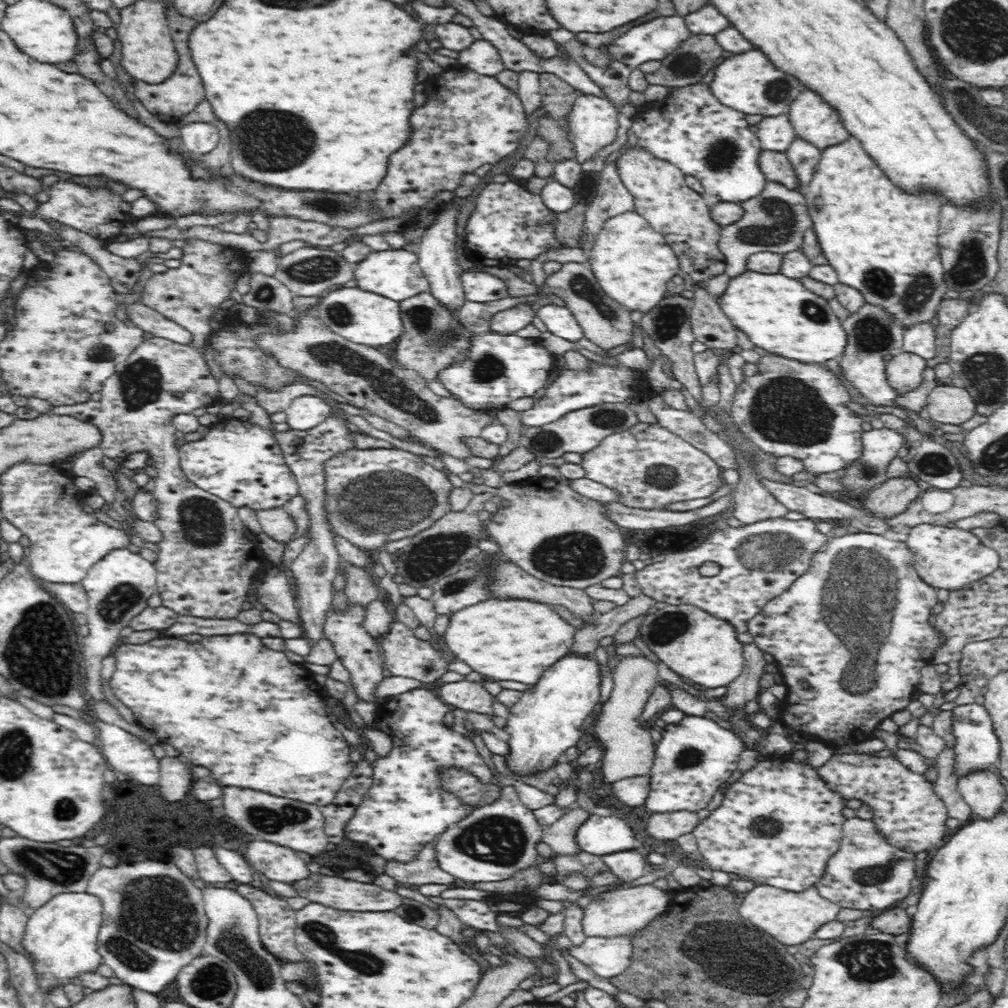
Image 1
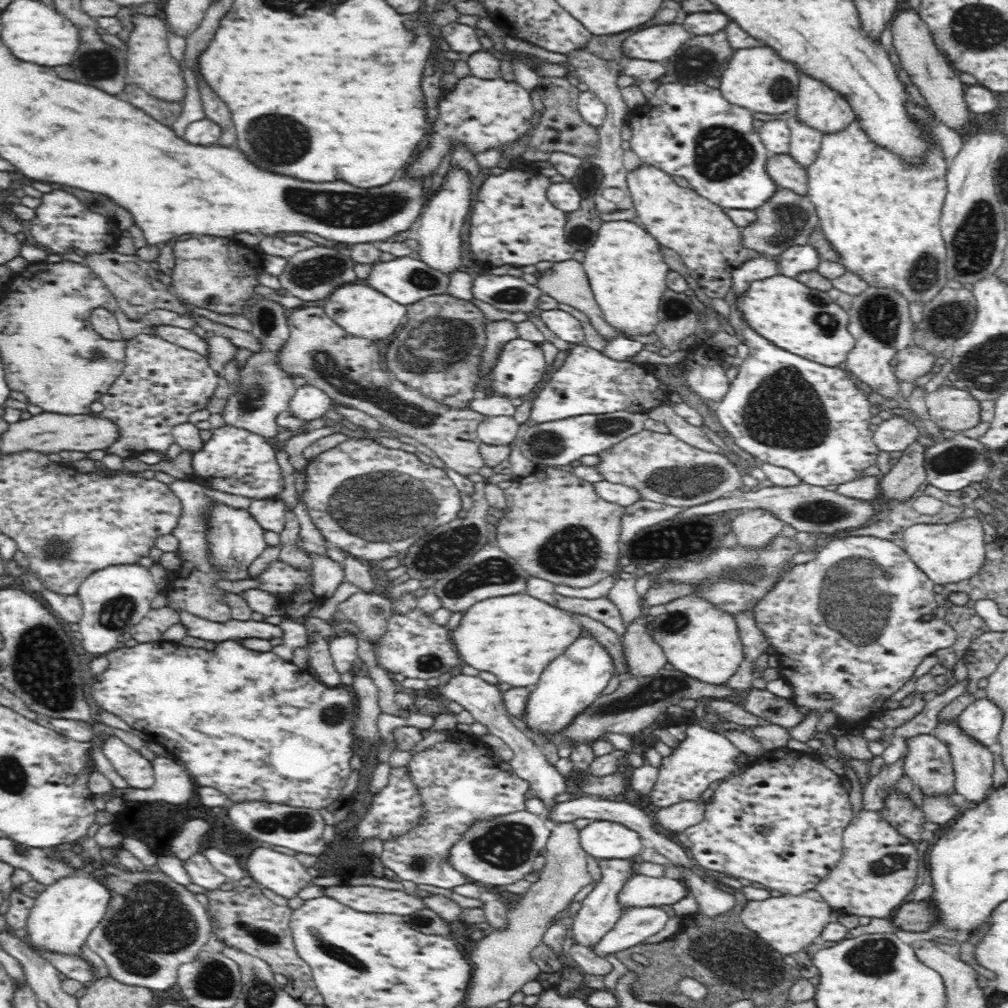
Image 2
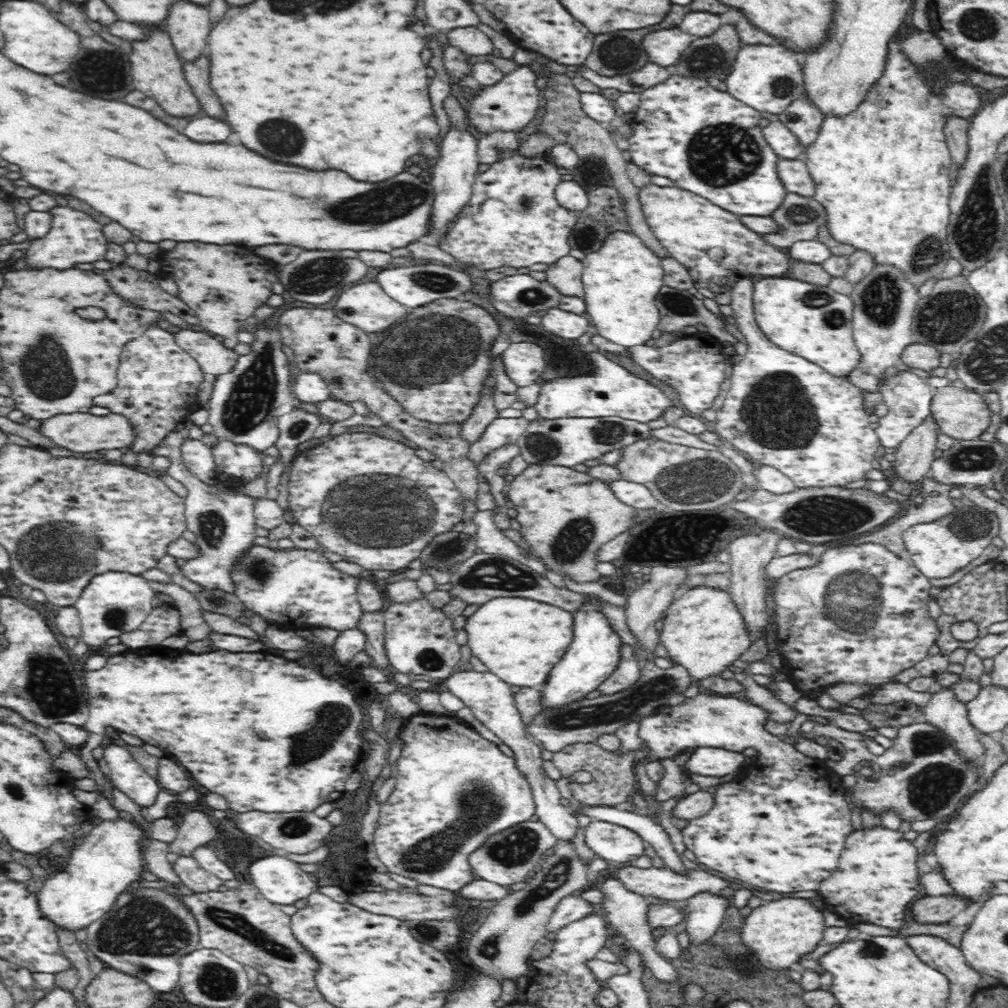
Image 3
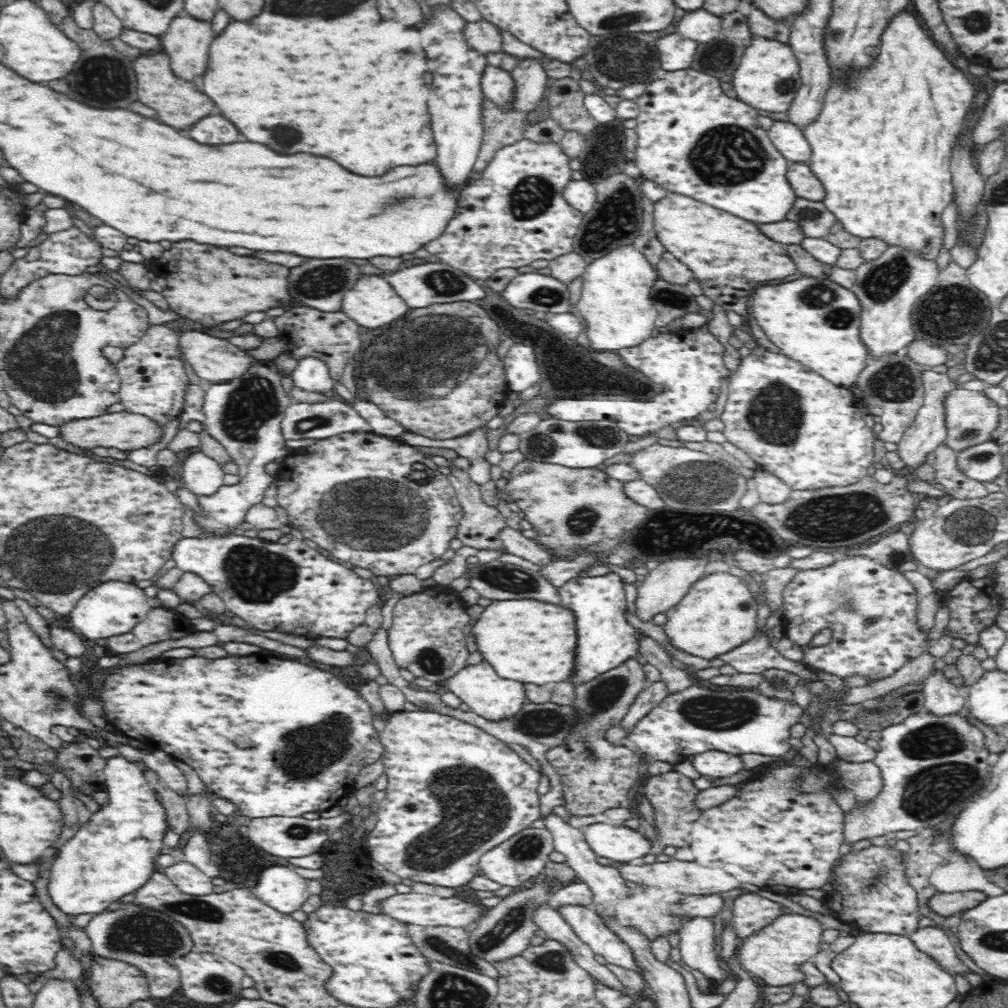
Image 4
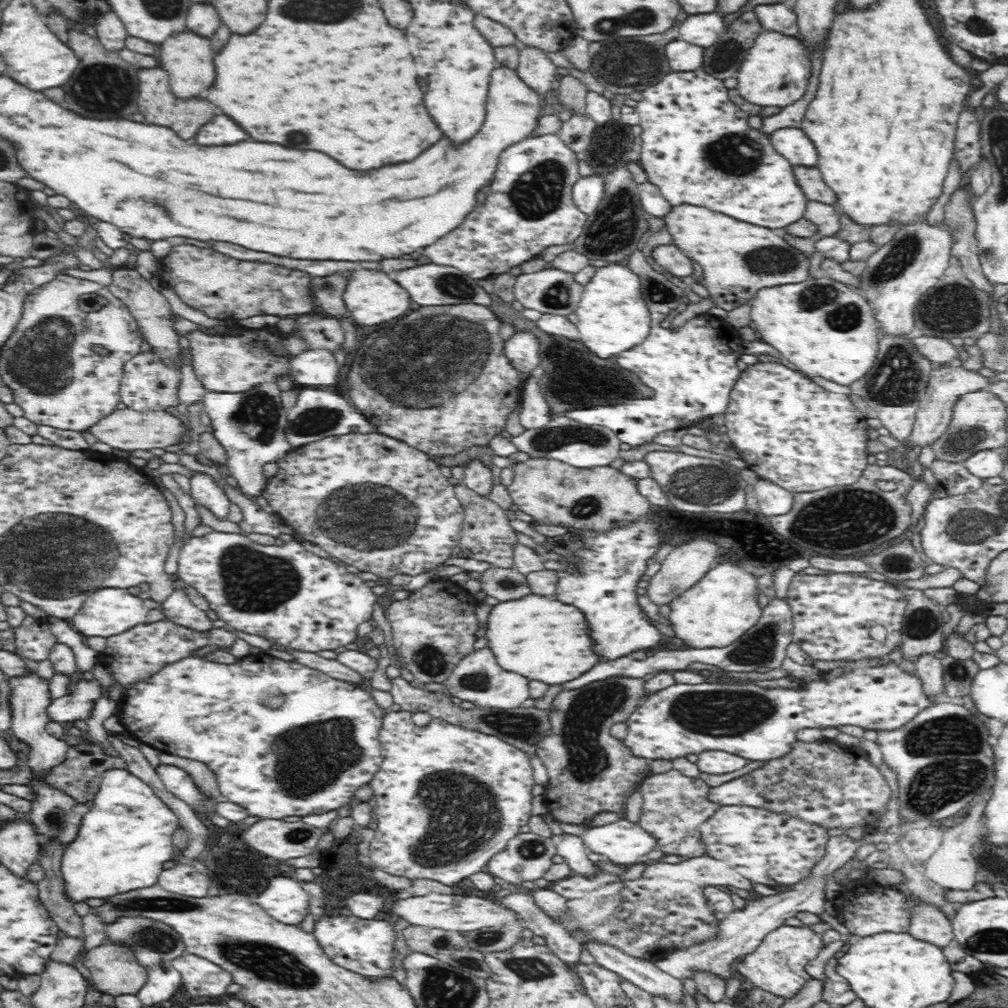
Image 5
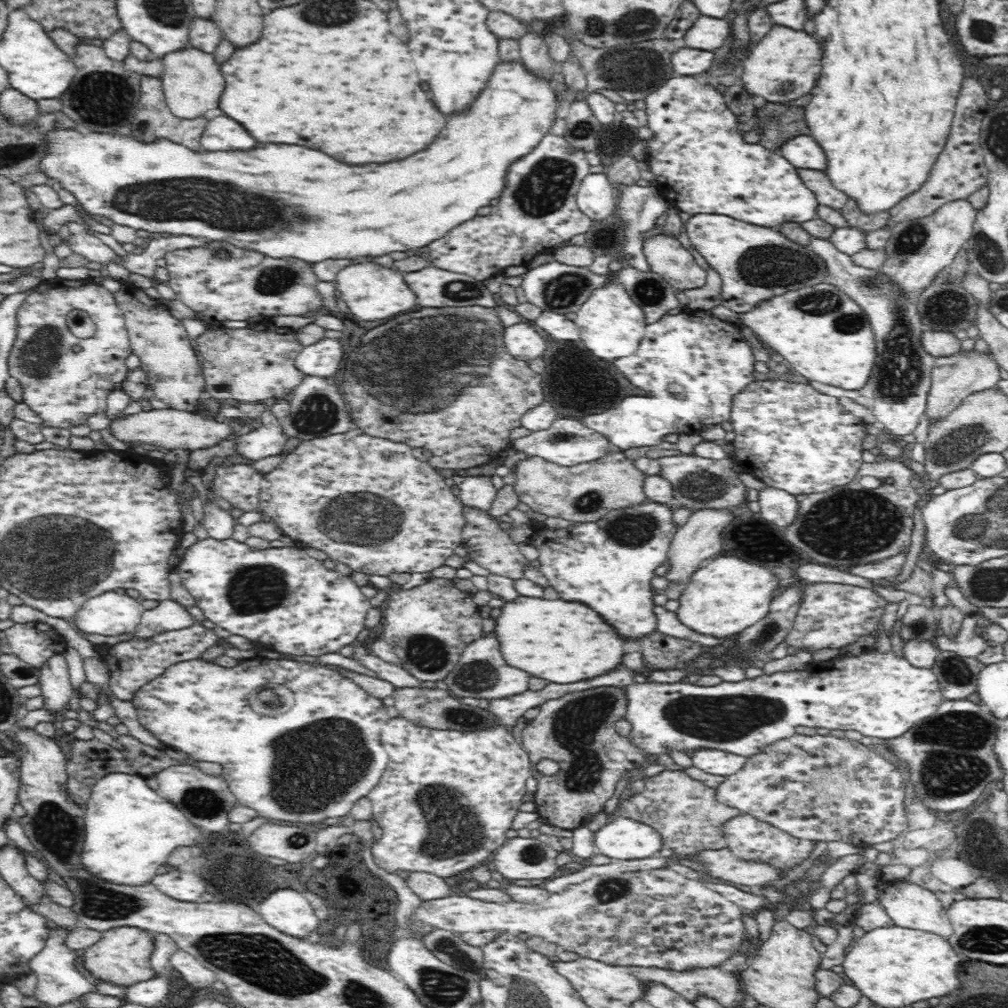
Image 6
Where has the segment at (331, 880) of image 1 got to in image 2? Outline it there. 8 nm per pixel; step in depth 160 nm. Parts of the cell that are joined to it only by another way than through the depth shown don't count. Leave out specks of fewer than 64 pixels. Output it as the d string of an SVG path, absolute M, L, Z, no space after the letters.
M319 886L323 895L332 897L358 912L406 916L425 908L424 900L400 890L378 886Z

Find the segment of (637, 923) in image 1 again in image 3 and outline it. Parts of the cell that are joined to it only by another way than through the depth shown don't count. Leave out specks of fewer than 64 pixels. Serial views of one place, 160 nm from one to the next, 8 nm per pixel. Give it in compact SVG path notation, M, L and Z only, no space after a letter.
M625 864L620 865L620 870L616 876L630 892L640 896L653 896L666 901L688 900L700 892L719 894L722 888L731 885L726 879L709 874L701 869L692 869L687 875L682 875L670 870L668 867L638 868L631 864Z

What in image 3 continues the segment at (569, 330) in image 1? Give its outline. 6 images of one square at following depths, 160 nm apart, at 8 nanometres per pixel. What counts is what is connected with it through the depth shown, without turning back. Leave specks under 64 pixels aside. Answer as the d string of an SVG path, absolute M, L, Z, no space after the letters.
M552 307L541 314L540 324L549 334L573 341L586 334L591 323L584 314L574 314Z

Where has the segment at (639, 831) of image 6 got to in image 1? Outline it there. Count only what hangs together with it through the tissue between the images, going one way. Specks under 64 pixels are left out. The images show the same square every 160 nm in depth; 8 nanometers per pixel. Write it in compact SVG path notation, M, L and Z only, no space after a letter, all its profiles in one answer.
M590 816L576 831L576 843L584 852L610 855L638 845L632 828L614 816Z

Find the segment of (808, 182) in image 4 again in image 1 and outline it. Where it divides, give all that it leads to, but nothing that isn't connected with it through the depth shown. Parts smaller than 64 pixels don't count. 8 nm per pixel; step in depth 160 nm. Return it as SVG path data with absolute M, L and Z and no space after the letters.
M761 149L758 156L758 166L768 181L782 183L789 189L796 189L798 177L790 164L785 152L767 151Z

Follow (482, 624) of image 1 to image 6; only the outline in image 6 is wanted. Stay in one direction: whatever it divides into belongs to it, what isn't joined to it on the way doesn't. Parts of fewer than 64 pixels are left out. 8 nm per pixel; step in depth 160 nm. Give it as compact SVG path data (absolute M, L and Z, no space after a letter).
M520 595L512 602L505 602L496 618L493 632L502 640L500 652L514 668L526 668L532 676L570 684L610 672L622 662L624 642L612 626L608 626L594 610L584 604L550 600L551 597Z

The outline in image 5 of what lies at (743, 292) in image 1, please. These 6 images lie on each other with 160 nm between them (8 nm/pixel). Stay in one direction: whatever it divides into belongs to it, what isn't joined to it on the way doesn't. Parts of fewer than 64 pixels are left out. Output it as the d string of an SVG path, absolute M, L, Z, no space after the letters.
M829 276L757 291L752 300L751 320L763 342L772 345L794 368L810 378L820 376L848 386L868 374L879 354L878 325L870 303L854 288L838 283Z

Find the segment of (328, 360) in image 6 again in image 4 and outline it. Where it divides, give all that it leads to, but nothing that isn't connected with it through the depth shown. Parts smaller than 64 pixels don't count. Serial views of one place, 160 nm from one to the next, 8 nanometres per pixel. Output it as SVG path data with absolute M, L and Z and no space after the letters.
M314 357L300 359L291 377L294 386L306 392L325 393L334 386L334 379L330 377L326 363Z

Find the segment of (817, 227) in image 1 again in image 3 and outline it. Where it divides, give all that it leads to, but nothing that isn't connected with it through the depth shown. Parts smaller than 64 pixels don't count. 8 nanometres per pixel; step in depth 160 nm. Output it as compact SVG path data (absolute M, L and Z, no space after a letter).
M892 42L892 44L889 44L889 47L890 64L888 64L884 76L881 76L873 87L871 87L863 102L858 105L858 108L855 108L844 116L826 115L823 117L817 138L812 144L807 146L803 159L815 184L812 196L813 200L816 200L826 210L827 222L824 226L828 228L832 238L837 242L852 246L855 251L868 252L874 257L876 266L895 266L895 268L899 269L899 272L904 272L904 275L909 278L911 284L922 286L931 279L934 279L935 283L942 280L943 271L951 259L947 242L947 227L950 219L949 196L951 186L948 165L952 162L952 159L948 143L945 139L944 122L946 122L946 116L950 116L950 114L967 119L971 118L982 106L984 100L978 94L978 87L974 85L964 86L964 83L949 84L946 88L943 88L943 95L939 97L934 96L930 92L930 88L926 86L922 74L916 70L916 65L902 53L900 45Z

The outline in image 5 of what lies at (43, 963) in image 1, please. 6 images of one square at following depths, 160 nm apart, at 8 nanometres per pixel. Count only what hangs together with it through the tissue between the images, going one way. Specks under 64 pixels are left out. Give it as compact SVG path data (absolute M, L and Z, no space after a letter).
M126 768L105 770L98 792L90 803L76 838L63 850L61 873L64 879L64 895L75 904L91 898L106 898L154 886L164 868L164 862L176 858L172 834L179 824L177 814L148 783Z

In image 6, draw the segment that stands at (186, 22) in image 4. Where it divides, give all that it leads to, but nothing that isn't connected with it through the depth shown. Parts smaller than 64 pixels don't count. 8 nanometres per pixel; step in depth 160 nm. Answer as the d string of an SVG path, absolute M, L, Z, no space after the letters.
M189 45L182 51L170 52L161 61L164 67L161 76L163 94L171 114L178 119L194 119L204 114L210 115L210 110L218 106L220 94L224 90L224 78L220 74L220 66L214 62L214 56Z

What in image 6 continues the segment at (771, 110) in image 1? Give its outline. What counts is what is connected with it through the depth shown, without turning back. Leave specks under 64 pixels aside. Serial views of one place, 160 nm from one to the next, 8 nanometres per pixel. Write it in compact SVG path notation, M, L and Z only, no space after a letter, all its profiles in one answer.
M775 24L758 44L750 47L738 72L744 90L750 95L762 96L774 103L788 103L811 93L820 76L820 58L822 46L816 36Z

